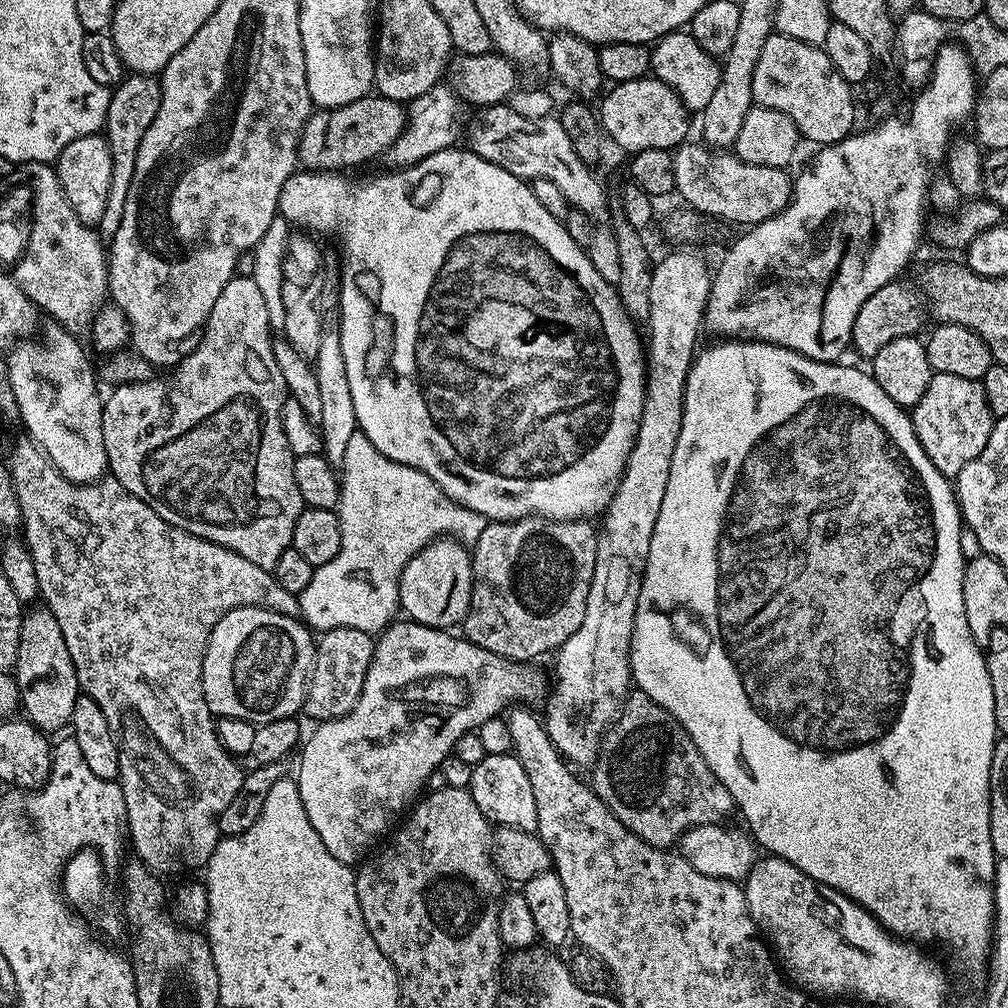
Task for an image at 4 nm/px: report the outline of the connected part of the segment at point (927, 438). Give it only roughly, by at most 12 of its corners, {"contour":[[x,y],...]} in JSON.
{"contour":[[932,373],[910,410],[949,478],[982,454],[994,417],[981,381]]}

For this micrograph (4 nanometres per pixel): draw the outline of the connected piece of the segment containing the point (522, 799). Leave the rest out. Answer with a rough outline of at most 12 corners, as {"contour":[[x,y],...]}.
{"contour":[[512,752],[472,765],[468,792],[500,828],[536,832],[538,805]]}

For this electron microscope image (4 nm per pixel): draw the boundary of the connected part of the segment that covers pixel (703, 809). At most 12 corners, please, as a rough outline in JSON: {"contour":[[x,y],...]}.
{"contour":[[639,690],[590,786],[638,838],[671,849],[727,821],[730,790]]}

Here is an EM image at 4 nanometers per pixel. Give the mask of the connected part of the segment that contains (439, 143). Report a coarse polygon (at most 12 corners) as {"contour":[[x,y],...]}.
{"contour":[[443,83],[407,101],[392,170],[453,147],[465,102]]}

